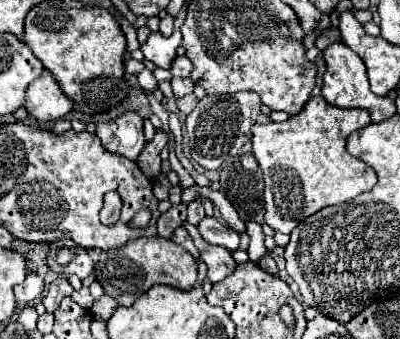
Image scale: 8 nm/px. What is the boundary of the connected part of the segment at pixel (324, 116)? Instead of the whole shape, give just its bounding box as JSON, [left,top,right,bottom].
[253,96,377,234]

